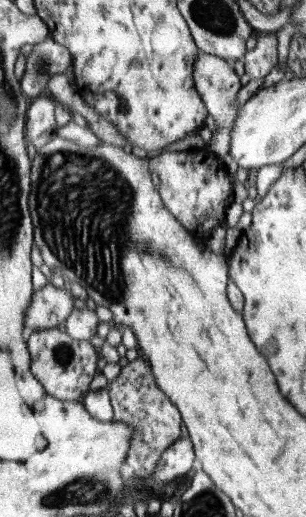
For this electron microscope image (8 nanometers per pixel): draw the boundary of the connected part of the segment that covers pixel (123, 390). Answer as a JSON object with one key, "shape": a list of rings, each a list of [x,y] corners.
{"shape":[[[143,355],[122,367],[118,377],[108,384],[108,396],[114,410],[112,421],[131,426],[133,431],[125,463],[134,468],[136,476],[152,476],[154,469],[158,468],[160,455],[180,438],[183,420],[178,407],[158,388],[150,363]]]}

